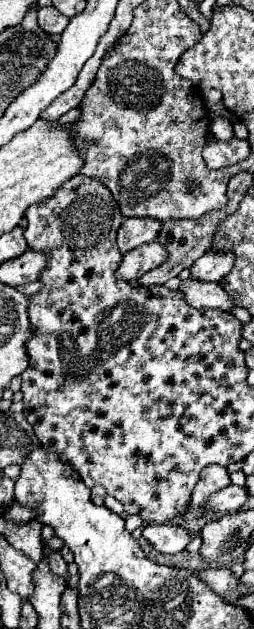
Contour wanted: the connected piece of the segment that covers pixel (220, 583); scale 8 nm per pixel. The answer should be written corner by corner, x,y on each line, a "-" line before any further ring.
220,568
220,570
202,570
198,572
200,578
204,578
204,582
208,582
208,586
212,586
212,590
222,596
228,590
232,590
232,586
236,586
238,578
232,576
232,572
228,568

